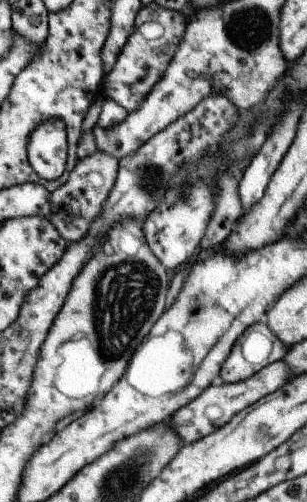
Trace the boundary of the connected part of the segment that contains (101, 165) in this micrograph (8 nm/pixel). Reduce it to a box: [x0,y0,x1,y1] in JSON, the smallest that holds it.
[49,150,117,242]

